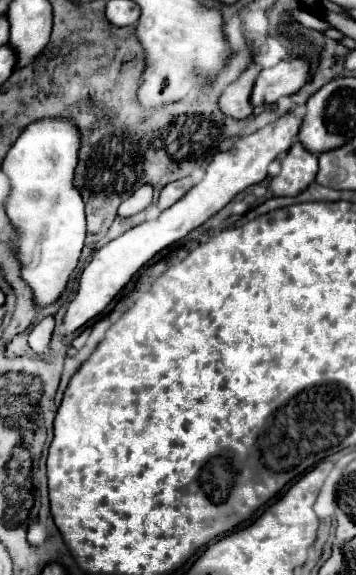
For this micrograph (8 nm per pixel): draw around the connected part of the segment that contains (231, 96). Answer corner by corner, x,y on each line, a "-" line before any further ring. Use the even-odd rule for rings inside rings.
254,62
238,76
238,80
234,80
232,84
226,86
222,96
218,98
218,106
220,106
222,114
226,114
228,118
238,118
238,120
252,116
254,108
250,104
250,92
252,92
254,80
260,70
262,70
262,66

